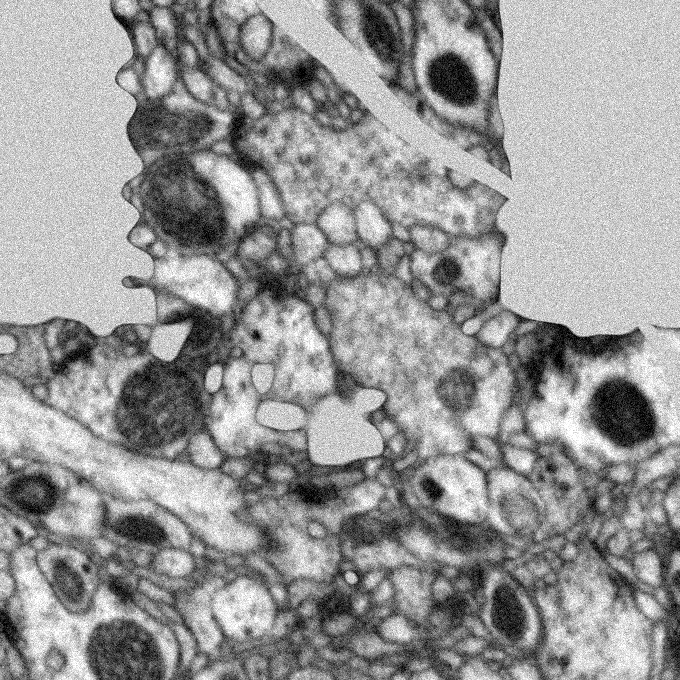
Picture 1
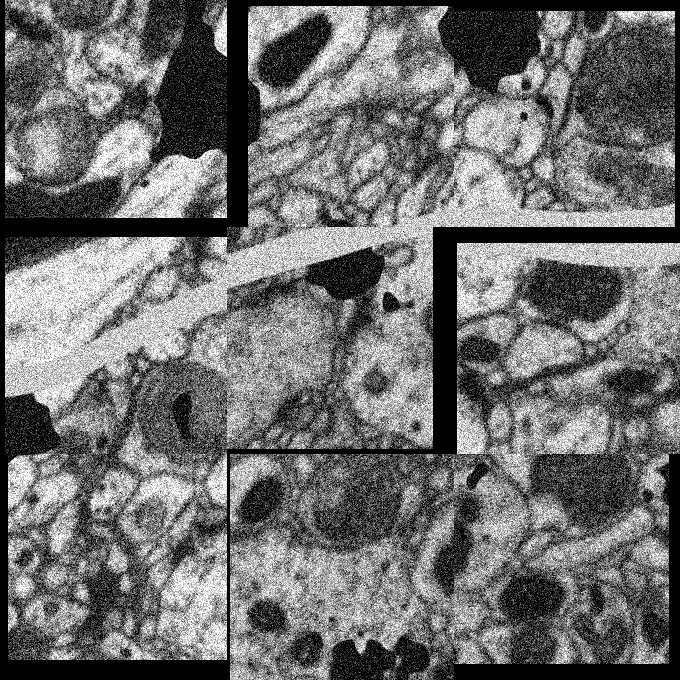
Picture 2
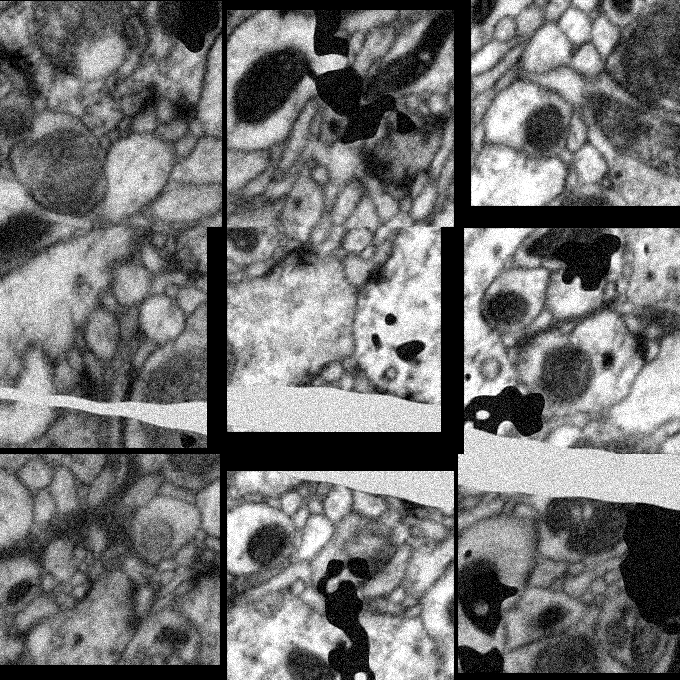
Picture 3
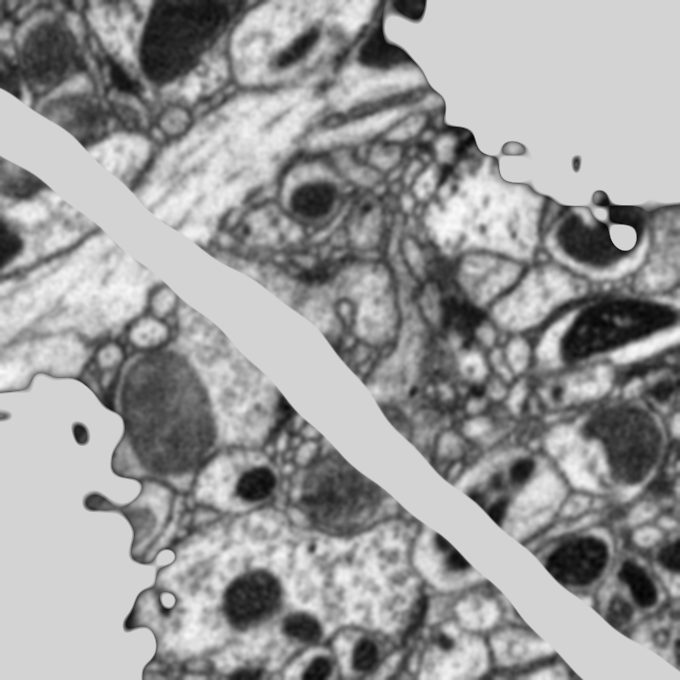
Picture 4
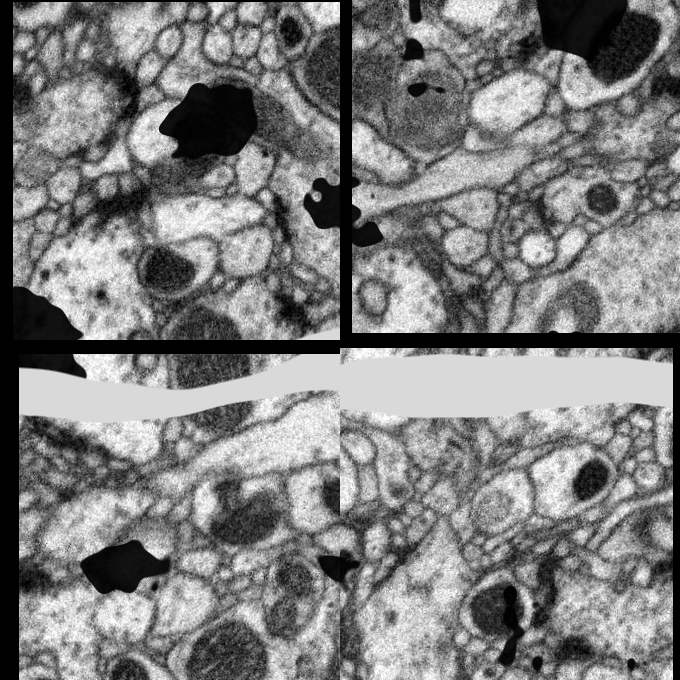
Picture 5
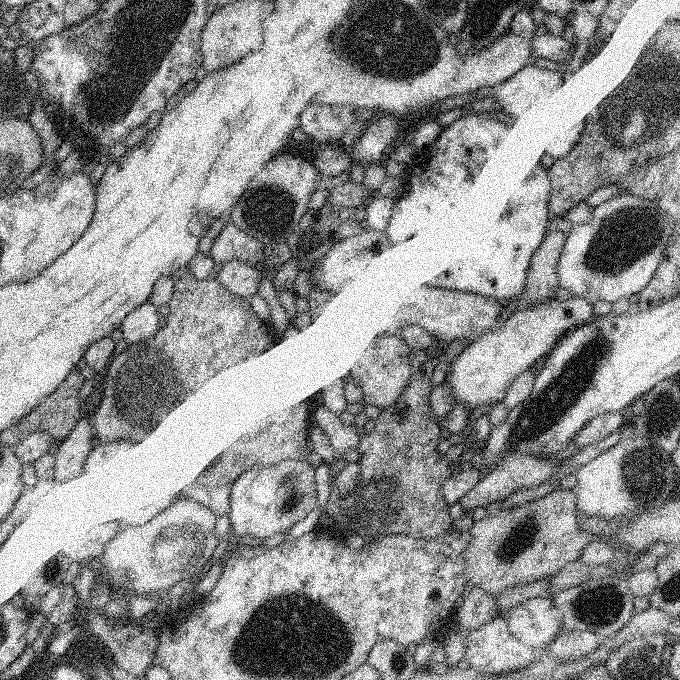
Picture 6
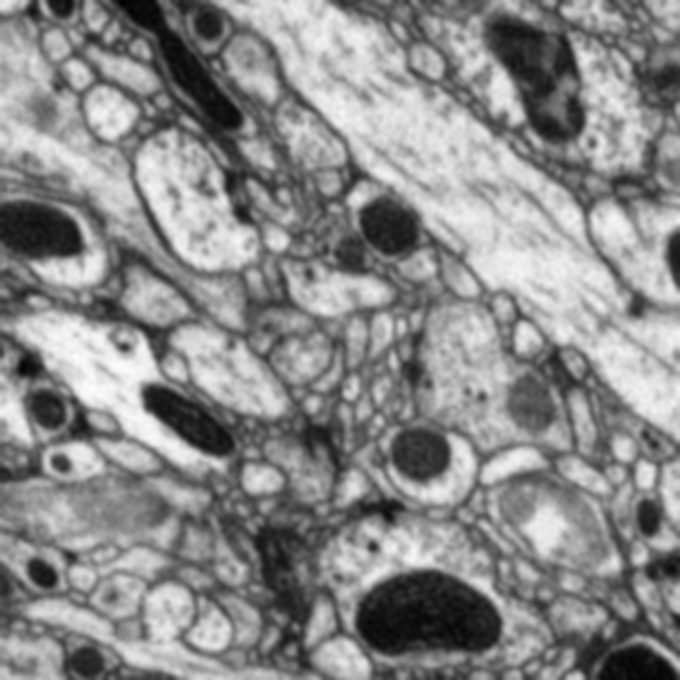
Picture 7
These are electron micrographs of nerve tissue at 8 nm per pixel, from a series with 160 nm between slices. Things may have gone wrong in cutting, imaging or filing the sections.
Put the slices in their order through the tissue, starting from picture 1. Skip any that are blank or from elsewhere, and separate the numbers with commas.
1, 5, 3, 2, 4, 6, 7

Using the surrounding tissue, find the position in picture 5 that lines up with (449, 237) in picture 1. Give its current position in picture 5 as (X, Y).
(596, 174)

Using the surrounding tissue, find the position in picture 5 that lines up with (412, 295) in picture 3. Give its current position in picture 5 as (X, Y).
(97, 273)

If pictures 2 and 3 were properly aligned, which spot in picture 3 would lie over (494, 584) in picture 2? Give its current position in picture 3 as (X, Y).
(527, 610)

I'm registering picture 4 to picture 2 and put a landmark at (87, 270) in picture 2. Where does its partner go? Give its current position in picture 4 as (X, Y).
(78, 278)

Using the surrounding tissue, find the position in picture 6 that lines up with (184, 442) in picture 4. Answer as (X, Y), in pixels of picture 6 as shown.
(219, 466)

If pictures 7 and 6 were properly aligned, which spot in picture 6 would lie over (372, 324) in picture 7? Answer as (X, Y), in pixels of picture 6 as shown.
(290, 304)

